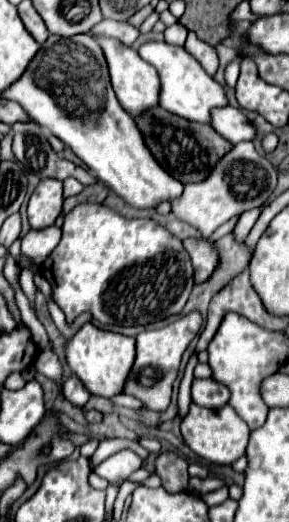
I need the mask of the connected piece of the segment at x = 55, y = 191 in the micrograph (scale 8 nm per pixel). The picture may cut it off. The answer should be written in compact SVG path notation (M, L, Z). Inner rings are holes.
M48 178L41 180L29 198L29 224L33 230L43 230L55 224L63 210L63 184Z

